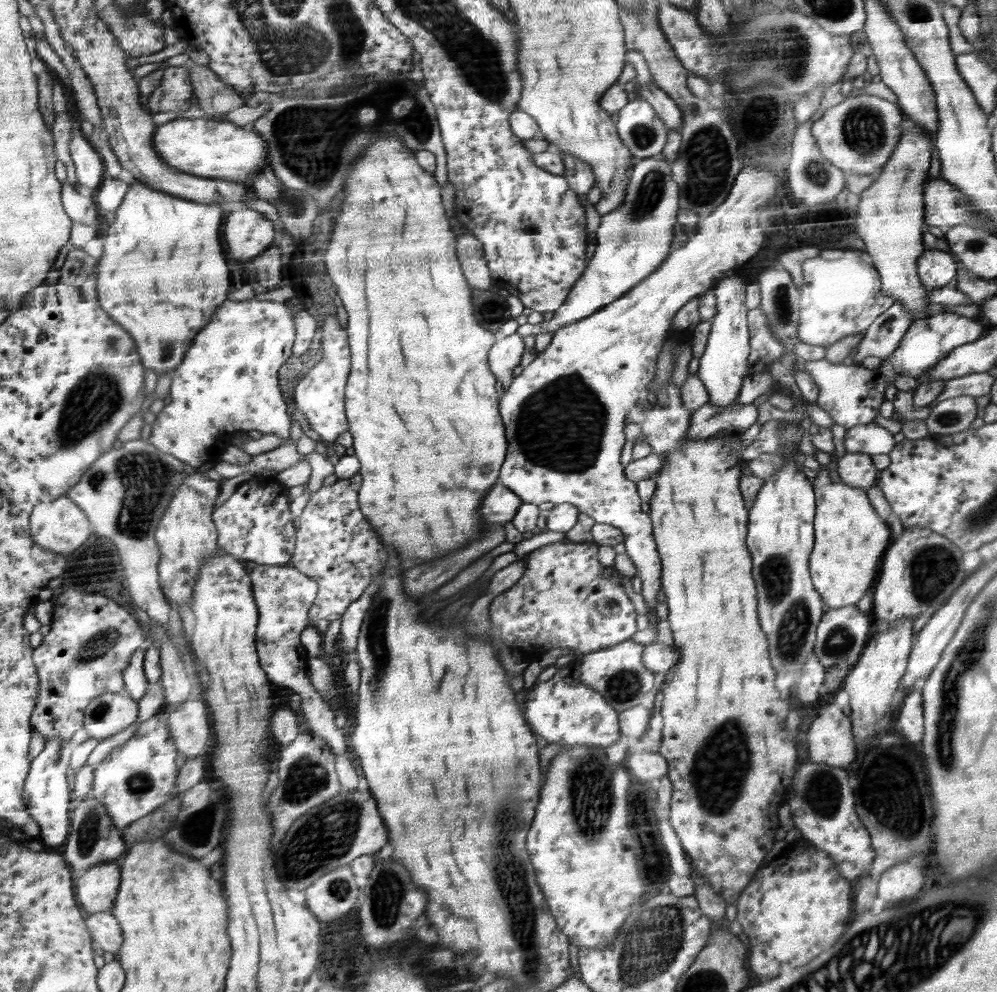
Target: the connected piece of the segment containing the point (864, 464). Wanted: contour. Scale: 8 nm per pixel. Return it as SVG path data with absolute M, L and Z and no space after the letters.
M850 452L840 457L837 462L840 479L848 485L868 491L878 480L878 472L870 454Z

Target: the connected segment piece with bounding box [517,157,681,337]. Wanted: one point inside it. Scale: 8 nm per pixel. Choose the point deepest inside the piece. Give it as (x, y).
(632, 242)

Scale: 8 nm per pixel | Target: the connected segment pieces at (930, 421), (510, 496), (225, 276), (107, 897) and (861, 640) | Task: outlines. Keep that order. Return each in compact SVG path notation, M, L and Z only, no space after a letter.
M966 395L943 400L928 411L925 423L930 435L955 435L966 431L978 416L975 397Z
M501 481L495 483L492 492L488 492L480 514L484 516L486 524L494 524L494 526L502 526L505 523L515 519L516 514L522 507L523 500L518 497L507 485L502 485Z
M137 182L131 185L128 196L118 212L100 208L110 225L104 235L106 246L99 261L98 299L106 312L122 323L135 336L146 368L162 374L178 370L186 360L197 336L212 322L219 308L228 300L232 290L232 270L224 254L222 232L226 204L200 204L170 196L151 185Z
M119 860L96 865L78 877L80 902L90 914L114 911L122 883L123 868Z
M850 604L846 608L834 608L829 610L827 615L820 621L818 638L816 639L815 655L820 664L825 668L830 668L832 664L838 662L848 662L853 666L863 653L867 641L872 635L872 616L866 616L856 610L856 605Z

